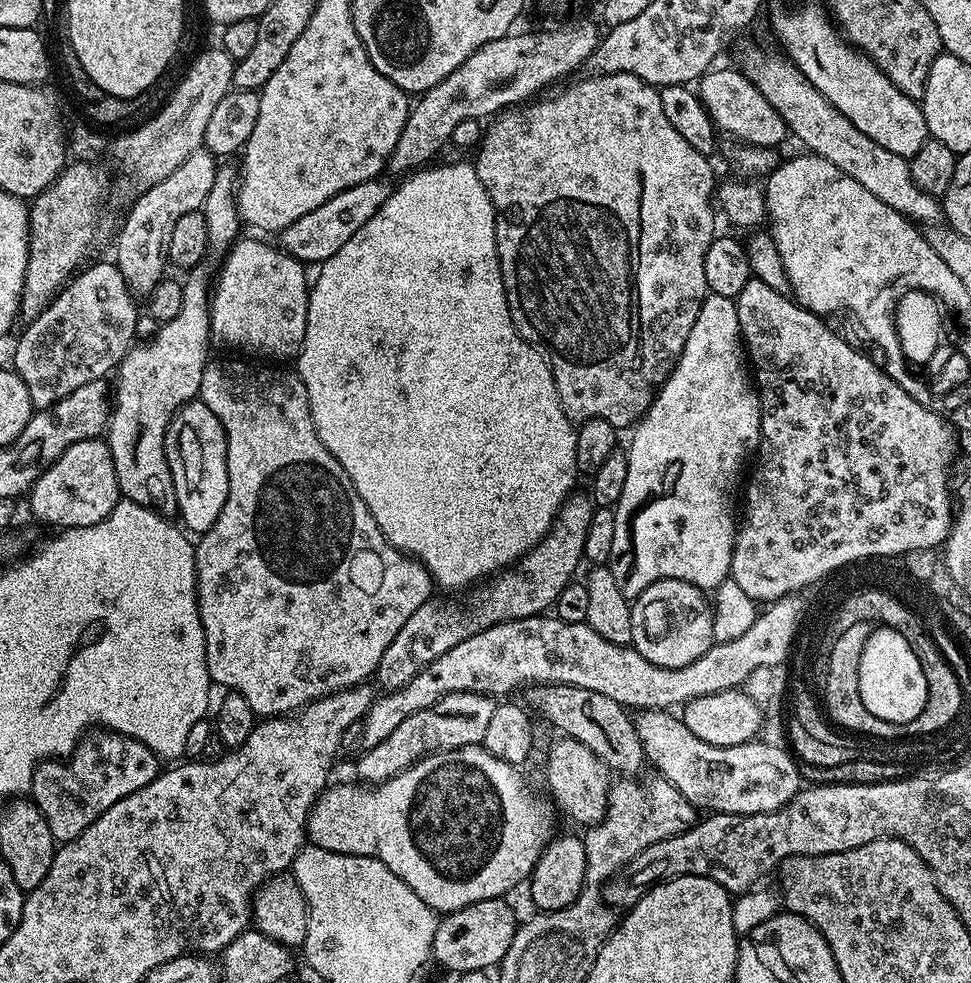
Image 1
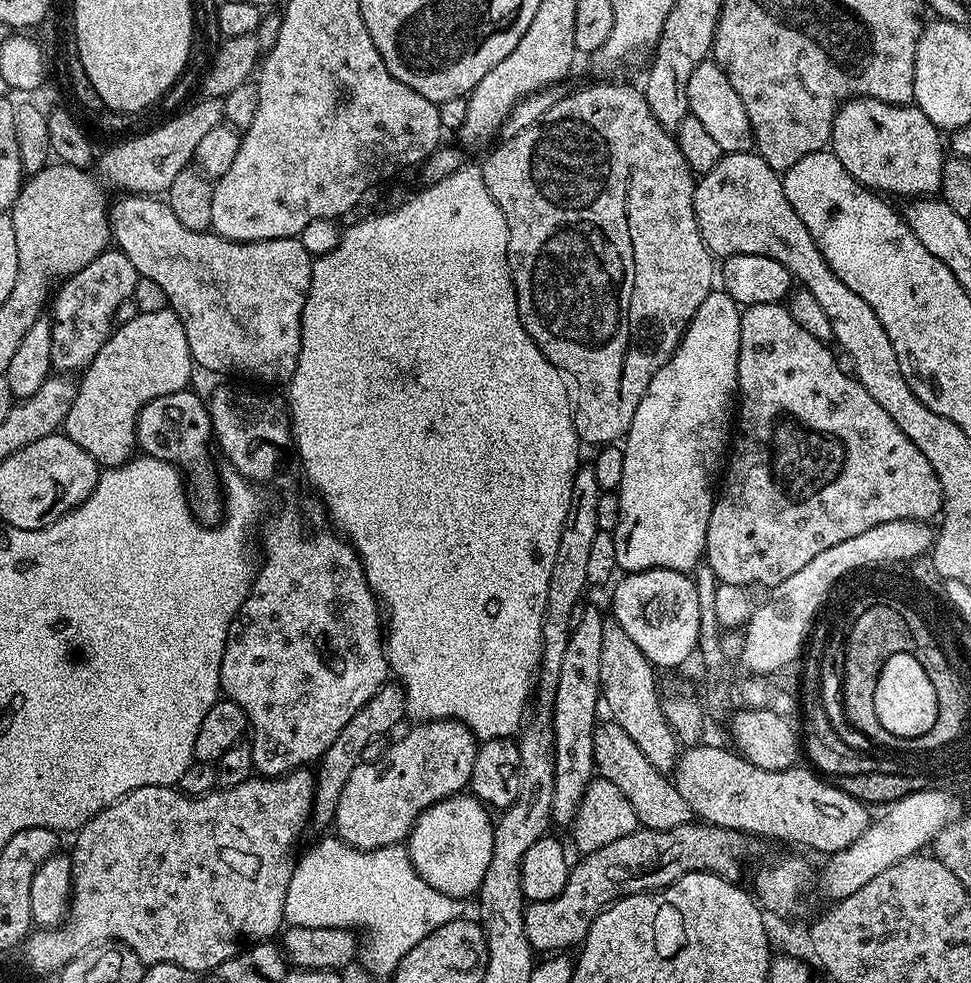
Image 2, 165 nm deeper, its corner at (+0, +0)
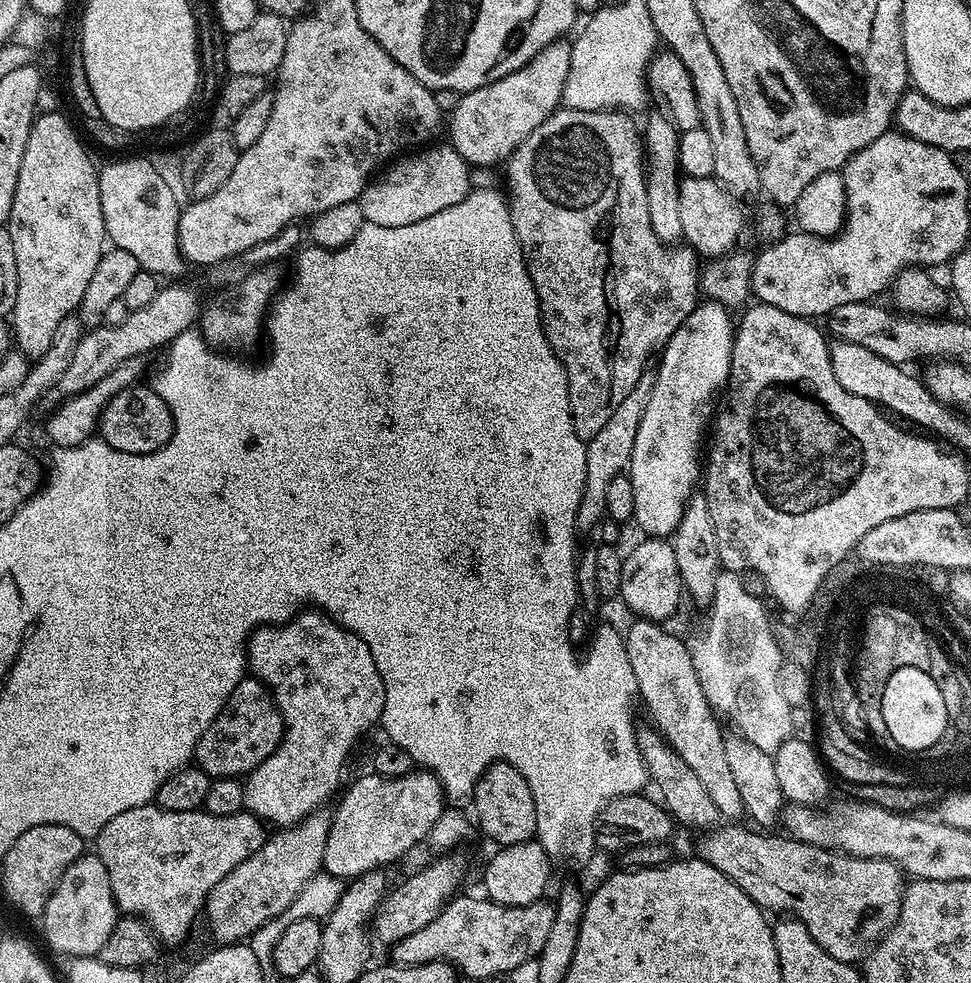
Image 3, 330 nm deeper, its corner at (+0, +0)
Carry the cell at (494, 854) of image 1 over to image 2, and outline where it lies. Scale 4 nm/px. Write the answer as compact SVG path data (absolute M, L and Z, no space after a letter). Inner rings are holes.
M461 794L447 796L444 800L438 801L416 820L416 825L408 833L406 856L416 867L417 874L426 882L430 882L434 890L457 898L475 897L479 893L482 878L486 878L486 866L490 866L490 854L494 850L494 820L488 815L489 809L481 800L477 800L471 794Z

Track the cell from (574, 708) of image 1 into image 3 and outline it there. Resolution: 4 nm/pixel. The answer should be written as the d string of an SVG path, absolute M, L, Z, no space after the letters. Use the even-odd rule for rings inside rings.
M728 822L705 831L695 855L726 874L760 908L801 920L830 958L859 965L899 918L906 876L893 860L847 856L784 834L768 836L772 834L740 826Z

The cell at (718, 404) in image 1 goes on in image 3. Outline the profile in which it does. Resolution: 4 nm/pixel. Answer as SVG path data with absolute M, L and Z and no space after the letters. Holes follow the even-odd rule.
M705 299L697 303L690 318L686 318L686 322L682 322L682 326L674 330L668 345L659 353L660 368L655 369L654 390L650 390L650 402L646 402L646 414L642 414L638 438L634 438L634 450L626 469L626 474L634 486L632 520L649 537L671 537L676 531L678 522L682 522L682 514L689 498L697 491L698 481L702 476L702 445L705 443L710 421L714 416L712 399L716 395L719 397L728 383L734 335L732 316L733 313L729 309L714 300Z

